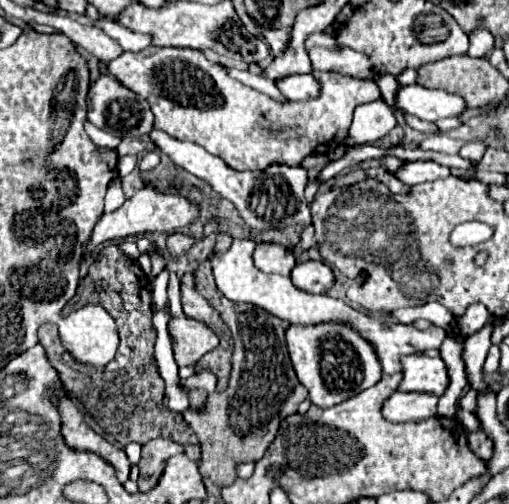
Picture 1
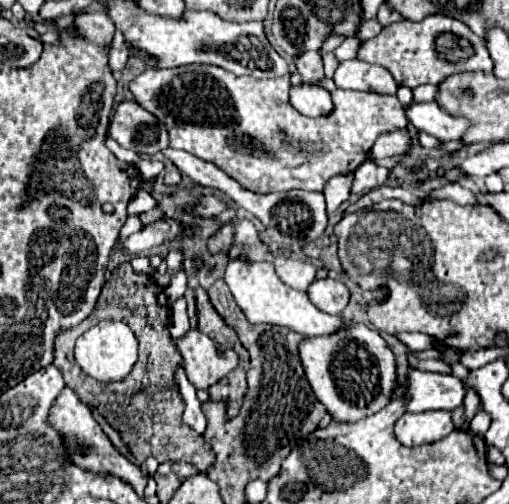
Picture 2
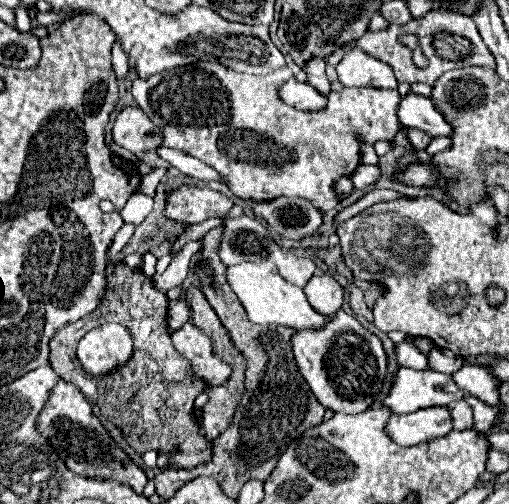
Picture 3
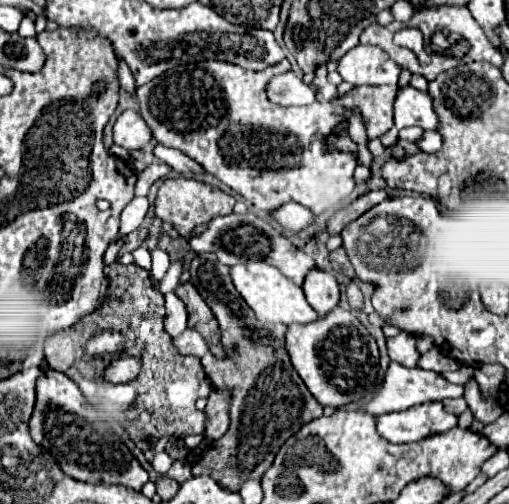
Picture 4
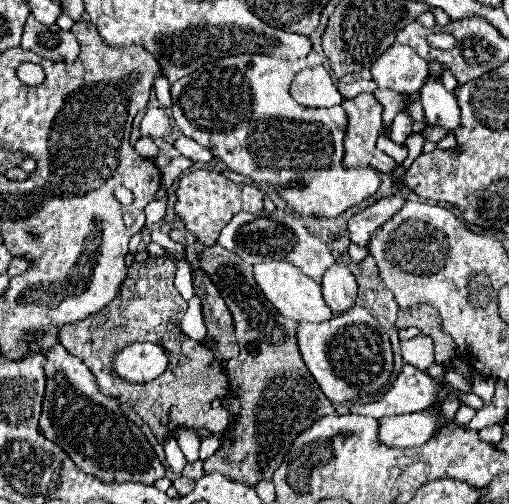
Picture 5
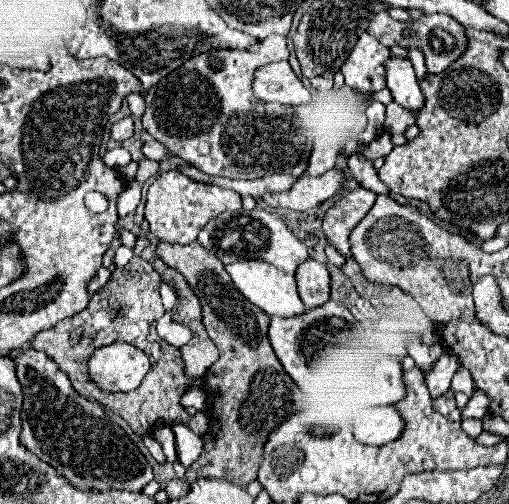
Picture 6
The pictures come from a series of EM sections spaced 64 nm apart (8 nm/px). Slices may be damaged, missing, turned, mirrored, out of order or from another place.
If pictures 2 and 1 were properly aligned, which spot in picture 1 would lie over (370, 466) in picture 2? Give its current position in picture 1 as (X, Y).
(352, 446)

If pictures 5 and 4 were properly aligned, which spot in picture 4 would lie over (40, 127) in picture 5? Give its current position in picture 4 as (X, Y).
(11, 137)

